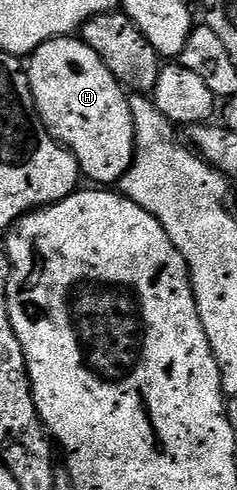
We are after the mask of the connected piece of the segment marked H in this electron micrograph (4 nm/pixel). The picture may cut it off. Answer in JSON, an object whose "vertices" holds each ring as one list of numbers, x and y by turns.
{"vertices":[[66,36,63,38,52,38,50,42,44,42,38,50,34,50,27,58,27,69,29,72,29,83,31,84,31,92,35,96,35,104,39,116,43,120,43,124,49,129,49,134,56,142,61,143,62,146,67,147,75,156,75,160,79,164,82,175,86,179,90,178,90,183,100,184,102,187,109,188,114,184,112,182,120,183,125,177,127,168,131,168,133,163,133,156,137,148,137,136,133,129,133,117,131,116,131,108,129,107,129,98,127,91,120,82,115,80,113,73,107,68,107,64,103,64,103,60,97,55,92,48,81,41,77,36]]}

